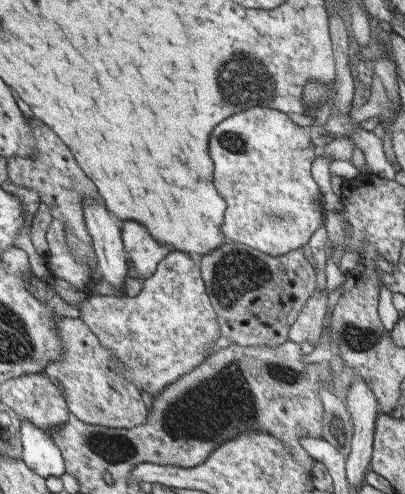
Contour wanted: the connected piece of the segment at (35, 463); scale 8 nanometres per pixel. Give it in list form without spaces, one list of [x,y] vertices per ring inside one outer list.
[[[23,419],[20,421],[19,438],[21,460],[31,470],[41,475],[41,478],[59,477],[65,472],[59,448],[44,430]]]

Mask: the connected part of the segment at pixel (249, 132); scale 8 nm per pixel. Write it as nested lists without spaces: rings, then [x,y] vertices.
[[[251,107],[219,122],[209,136],[209,156],[213,160],[213,186],[225,200],[227,210],[220,226],[226,241],[237,242],[269,256],[300,249],[309,236],[321,226],[321,208],[317,204],[319,190],[311,180],[313,144],[309,142],[310,126],[297,126],[285,114],[274,109]]]

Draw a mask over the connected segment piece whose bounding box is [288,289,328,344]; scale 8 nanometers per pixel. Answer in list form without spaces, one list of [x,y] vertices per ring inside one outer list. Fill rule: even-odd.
[[[314,289],[307,298],[304,307],[298,312],[295,323],[289,327],[289,341],[315,342],[322,330],[325,306],[327,306],[327,290]]]

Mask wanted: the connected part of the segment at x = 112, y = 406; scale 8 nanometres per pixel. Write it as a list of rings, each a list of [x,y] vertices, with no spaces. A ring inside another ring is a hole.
[[[58,316],[56,333],[62,355],[56,361],[49,361],[43,373],[61,391],[68,411],[81,422],[105,428],[129,429],[143,424],[148,418],[147,406],[139,389],[120,374],[116,358],[89,327],[77,317]]]

